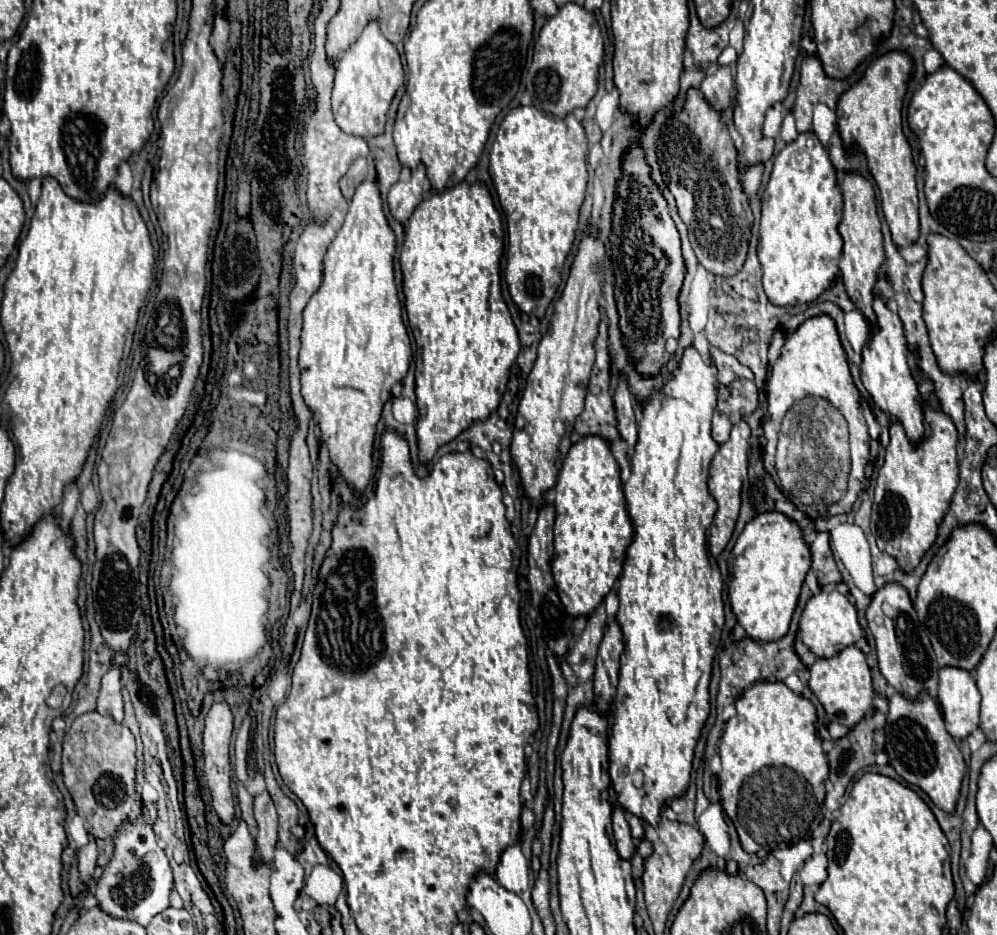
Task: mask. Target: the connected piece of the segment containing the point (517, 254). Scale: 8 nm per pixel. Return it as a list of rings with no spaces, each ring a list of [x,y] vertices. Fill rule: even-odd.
[[[534,105],[514,107],[502,119],[494,145],[490,149],[490,175],[494,179],[498,201],[508,223],[506,283],[516,307],[528,315],[542,317],[546,307],[554,299],[558,285],[562,283],[562,265],[574,243],[578,213],[588,183],[586,155],[586,133],[574,113],[568,113],[566,117],[556,117],[552,113],[544,113]]]

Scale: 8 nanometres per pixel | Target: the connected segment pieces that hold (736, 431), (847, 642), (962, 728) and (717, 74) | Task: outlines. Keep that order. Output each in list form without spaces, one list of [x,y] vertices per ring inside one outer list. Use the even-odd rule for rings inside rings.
[[[738,421],[732,427],[730,439],[726,443],[720,445],[718,453],[714,455],[710,469],[708,469],[708,489],[710,495],[714,497],[714,501],[718,503],[718,509],[714,513],[714,521],[710,527],[710,553],[712,557],[718,557],[722,553],[722,549],[728,545],[736,519],[738,519],[738,509],[740,509],[740,491],[742,491],[742,481],[746,477],[746,469],[748,469],[748,437],[750,437],[750,427],[746,425],[746,421]]]
[[[822,591],[806,603],[800,617],[800,639],[816,657],[828,659],[840,653],[844,647],[854,645],[860,637],[862,637],[862,627],[858,623],[856,609],[846,595],[838,591]]]
[[[940,669],[938,703],[946,721],[948,733],[960,741],[966,739],[980,723],[980,693],[968,671]]]
[[[716,65],[712,73],[706,73],[700,85],[704,97],[716,109],[724,109],[730,103],[730,91],[734,89],[734,73],[730,65]]]

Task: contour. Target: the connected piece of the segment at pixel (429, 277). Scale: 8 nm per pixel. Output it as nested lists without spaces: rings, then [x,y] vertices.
[[[458,183],[442,193],[432,191],[406,223],[400,265],[404,273],[406,313],[418,329],[416,405],[420,459],[430,461],[436,449],[452,441],[474,421],[484,421],[498,407],[508,383],[510,367],[518,357],[520,341],[500,289],[500,259],[504,251],[502,219],[482,183]]]

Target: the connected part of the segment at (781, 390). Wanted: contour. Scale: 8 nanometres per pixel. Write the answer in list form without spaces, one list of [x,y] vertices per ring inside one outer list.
[[[818,315],[802,323],[794,333],[786,335],[786,343],[782,347],[780,359],[772,367],[772,379],[768,383],[768,409],[764,415],[764,437],[766,437],[766,447],[764,447],[764,469],[772,477],[774,483],[778,483],[776,469],[774,469],[774,453],[776,453],[776,437],[780,423],[786,415],[786,411],[798,401],[808,395],[824,397],[828,399],[848,421],[850,429],[850,459],[852,459],[852,469],[848,475],[848,491],[840,499],[840,503],[828,507],[826,517],[834,517],[840,513],[850,513],[856,497],[862,489],[862,479],[866,477],[866,465],[868,465],[868,425],[862,415],[860,407],[860,393],[852,381],[852,375],[848,371],[848,357],[842,349],[842,343],[838,339],[838,331],[834,321],[828,315]]]

